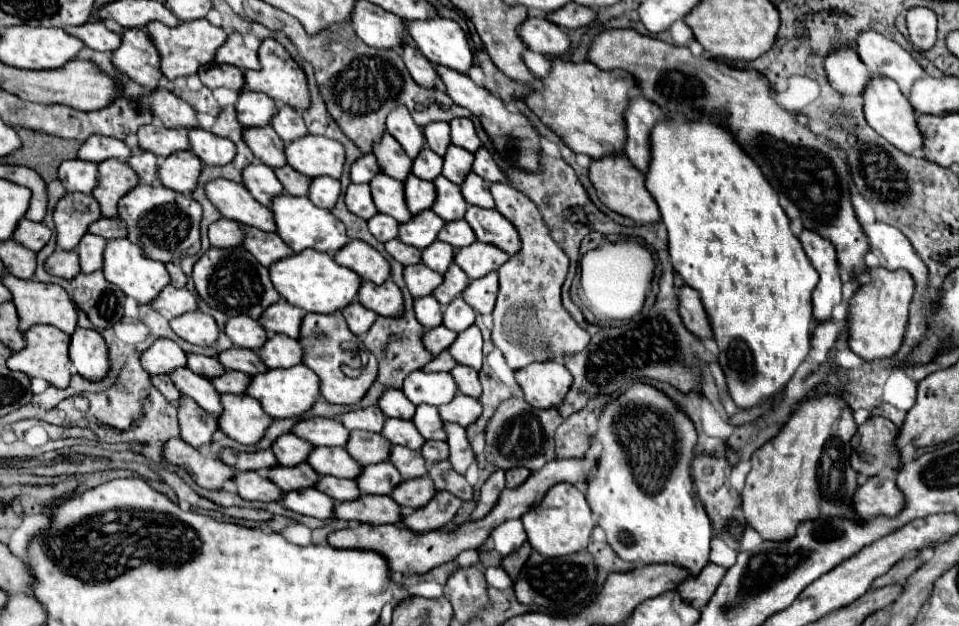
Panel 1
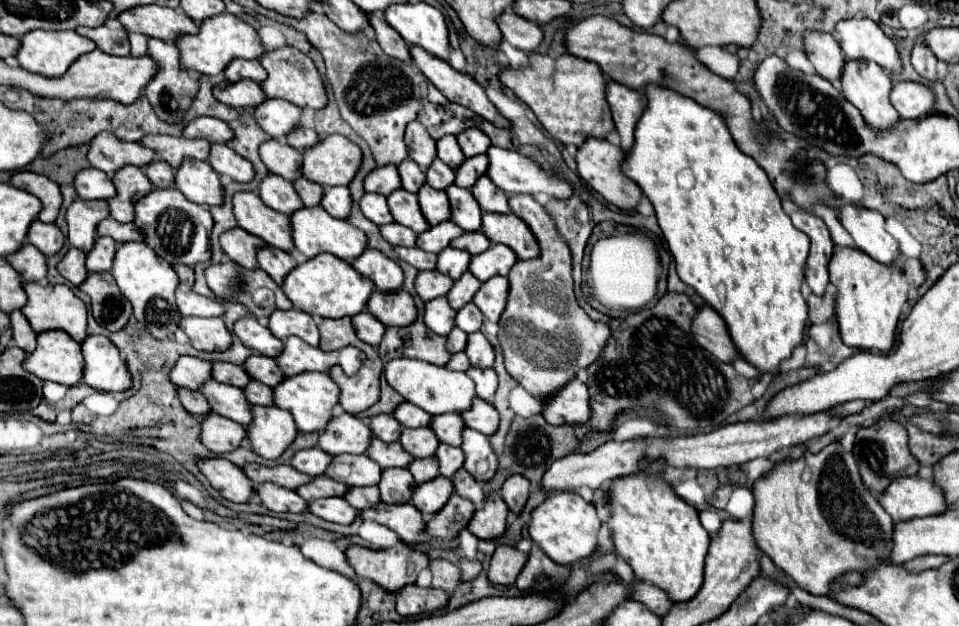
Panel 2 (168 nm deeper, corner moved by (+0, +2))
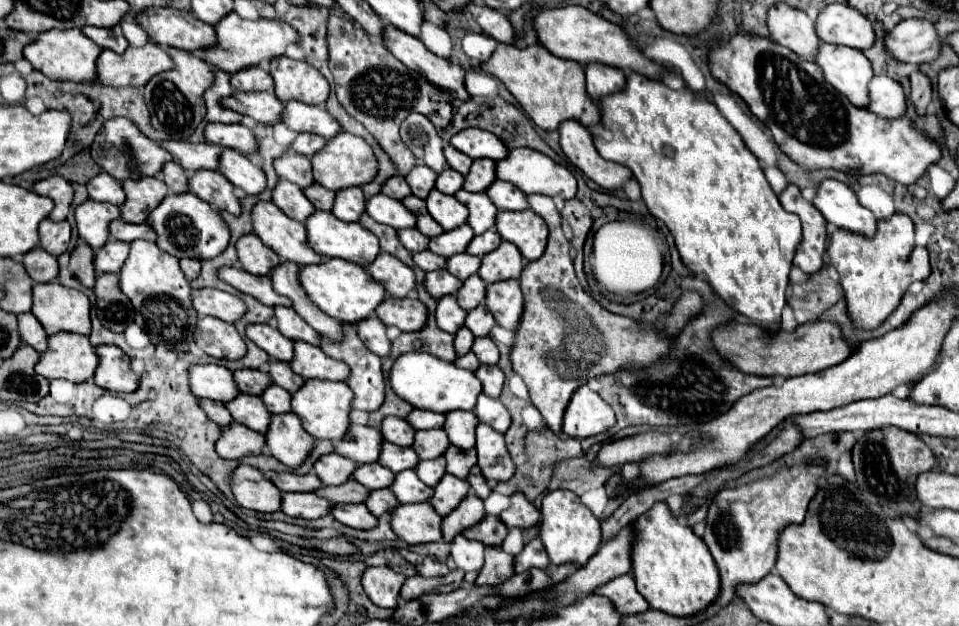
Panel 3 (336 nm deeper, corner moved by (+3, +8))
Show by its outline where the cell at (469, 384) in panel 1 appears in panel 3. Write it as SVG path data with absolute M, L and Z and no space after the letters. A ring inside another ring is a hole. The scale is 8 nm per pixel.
M481 365L475 375L481 379L483 383L483 393L489 397L499 397L503 383L505 383L505 375L497 365Z

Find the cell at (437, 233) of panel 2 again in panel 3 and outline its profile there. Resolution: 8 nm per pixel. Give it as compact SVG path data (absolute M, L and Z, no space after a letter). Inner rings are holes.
M463 225L463 227L457 227L453 231L447 231L439 237L433 237L429 241L429 249L445 259L449 259L451 255L457 255L457 253L465 253L467 249L467 243L471 243L471 239L475 237L473 229L469 225Z

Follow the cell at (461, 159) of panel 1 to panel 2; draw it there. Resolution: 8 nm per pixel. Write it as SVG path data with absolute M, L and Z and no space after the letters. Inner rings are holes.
M478 155L478 157L468 157L462 161L462 165L456 169L456 185L458 187L472 187L476 183L476 179L486 173L488 167L488 157L486 155Z

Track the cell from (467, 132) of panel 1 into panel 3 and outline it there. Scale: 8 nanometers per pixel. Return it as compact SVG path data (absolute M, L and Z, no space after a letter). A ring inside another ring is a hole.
M463 129L457 135L451 137L449 141L453 147L457 147L457 151L463 151L465 155L469 155L471 159L505 159L507 157L507 147L503 145L503 141L497 139L497 135L491 135L491 131L483 131L483 129Z

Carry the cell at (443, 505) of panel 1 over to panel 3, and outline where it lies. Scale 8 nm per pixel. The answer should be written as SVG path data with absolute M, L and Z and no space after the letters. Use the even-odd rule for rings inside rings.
M469 493L467 499L463 499L459 503L459 507L443 519L443 541L451 543L455 539L455 535L465 531L467 527L473 527L473 523L483 521L485 515L487 513L483 509L483 501L475 493L473 495Z

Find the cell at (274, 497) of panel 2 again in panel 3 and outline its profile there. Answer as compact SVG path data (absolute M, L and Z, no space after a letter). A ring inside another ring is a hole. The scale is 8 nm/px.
M283 493L283 513L299 519L321 519L331 515L333 503L315 493Z

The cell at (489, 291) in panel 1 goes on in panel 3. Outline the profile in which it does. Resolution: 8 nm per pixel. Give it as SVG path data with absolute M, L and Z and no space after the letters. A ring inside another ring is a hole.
M509 279L509 281L499 281L487 287L487 297L485 297L485 305L487 309L493 313L495 321L509 329L509 331L517 331L519 327L519 317L523 315L523 293L517 281Z

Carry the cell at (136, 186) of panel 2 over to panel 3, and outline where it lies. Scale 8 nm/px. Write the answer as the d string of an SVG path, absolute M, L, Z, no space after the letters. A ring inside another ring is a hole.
M157 177L125 181L123 189L127 195L127 201L121 205L121 215L127 223L145 223L147 215L169 193L169 187Z

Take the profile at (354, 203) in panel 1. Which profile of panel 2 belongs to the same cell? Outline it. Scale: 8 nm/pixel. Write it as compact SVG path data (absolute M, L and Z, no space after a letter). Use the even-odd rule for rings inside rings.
M364 193L360 199L360 209L376 225L384 225L384 223L394 221L390 215L390 209L386 205L386 197L378 197L376 193Z

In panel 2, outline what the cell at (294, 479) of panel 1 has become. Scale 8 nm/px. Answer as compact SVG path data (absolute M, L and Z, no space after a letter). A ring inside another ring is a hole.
M322 475L322 477L312 477L310 485L300 485L296 489L296 493L302 499L312 501L312 499L320 499L320 497L342 497L346 493L346 489L348 489L348 485Z

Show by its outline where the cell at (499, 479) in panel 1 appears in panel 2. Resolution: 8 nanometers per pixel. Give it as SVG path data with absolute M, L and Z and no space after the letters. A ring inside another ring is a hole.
M488 493L482 509L478 509L470 519L468 529L480 539L494 539L506 531L506 517L508 507L500 493Z

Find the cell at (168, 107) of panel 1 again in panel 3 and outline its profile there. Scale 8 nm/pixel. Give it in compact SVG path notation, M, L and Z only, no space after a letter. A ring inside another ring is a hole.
M209 123L205 129L205 137L211 143L217 143L221 147L235 149L243 155L255 155L259 149L259 143L251 129L245 125L225 125L225 123Z

